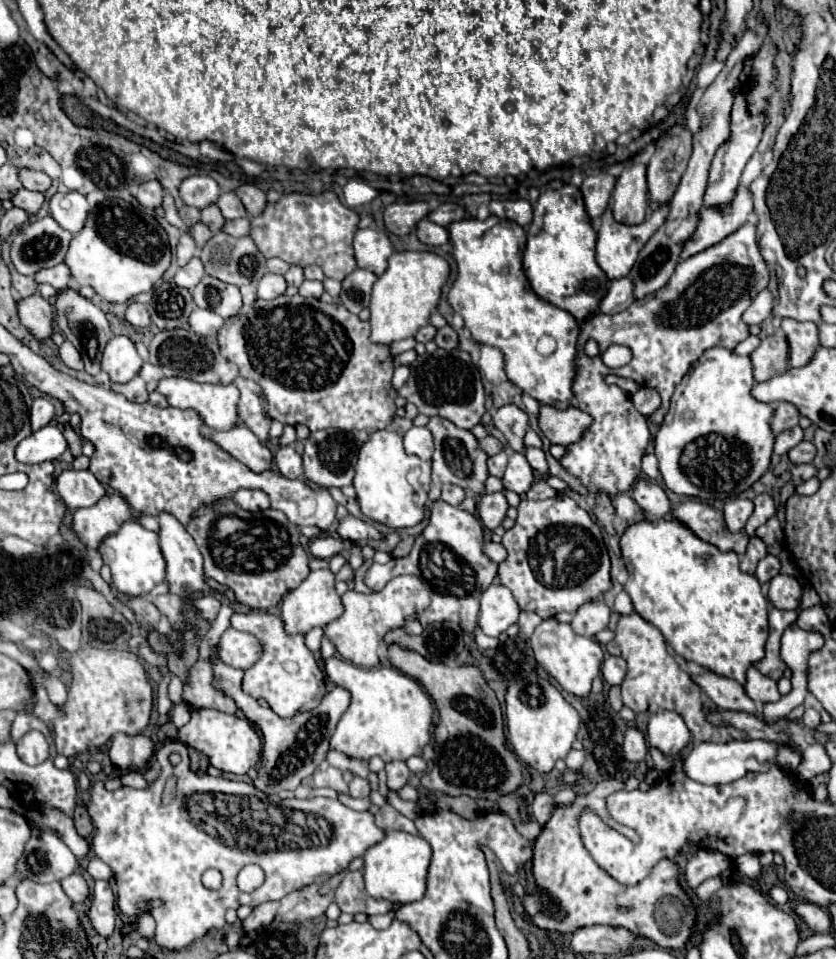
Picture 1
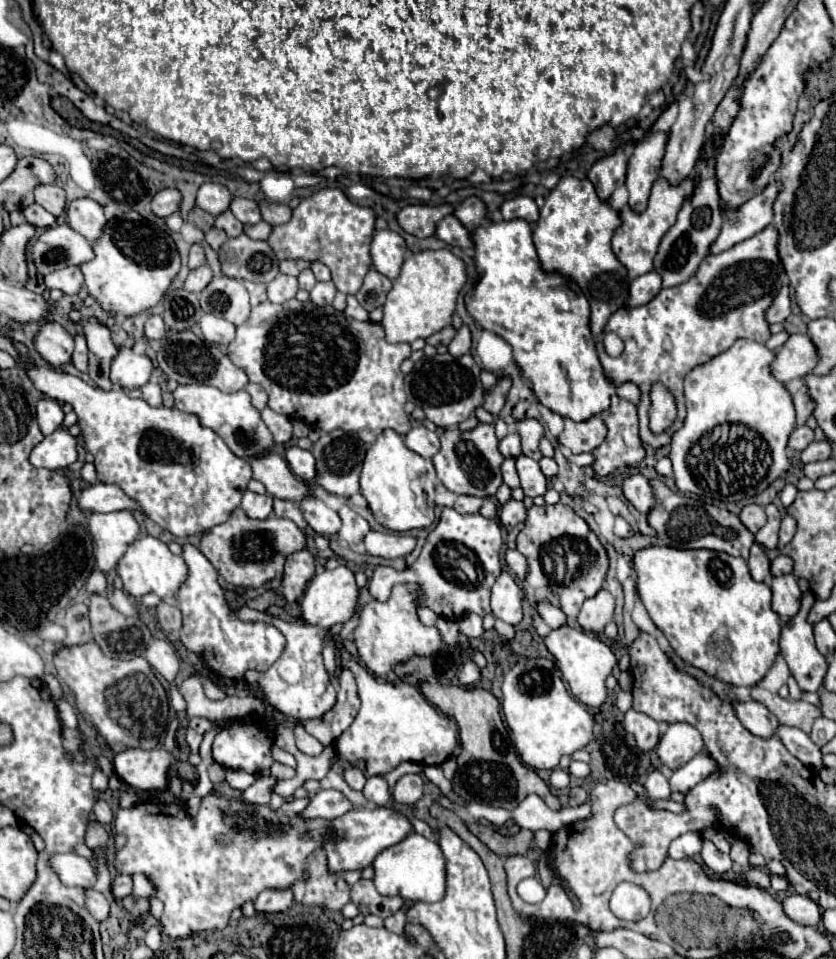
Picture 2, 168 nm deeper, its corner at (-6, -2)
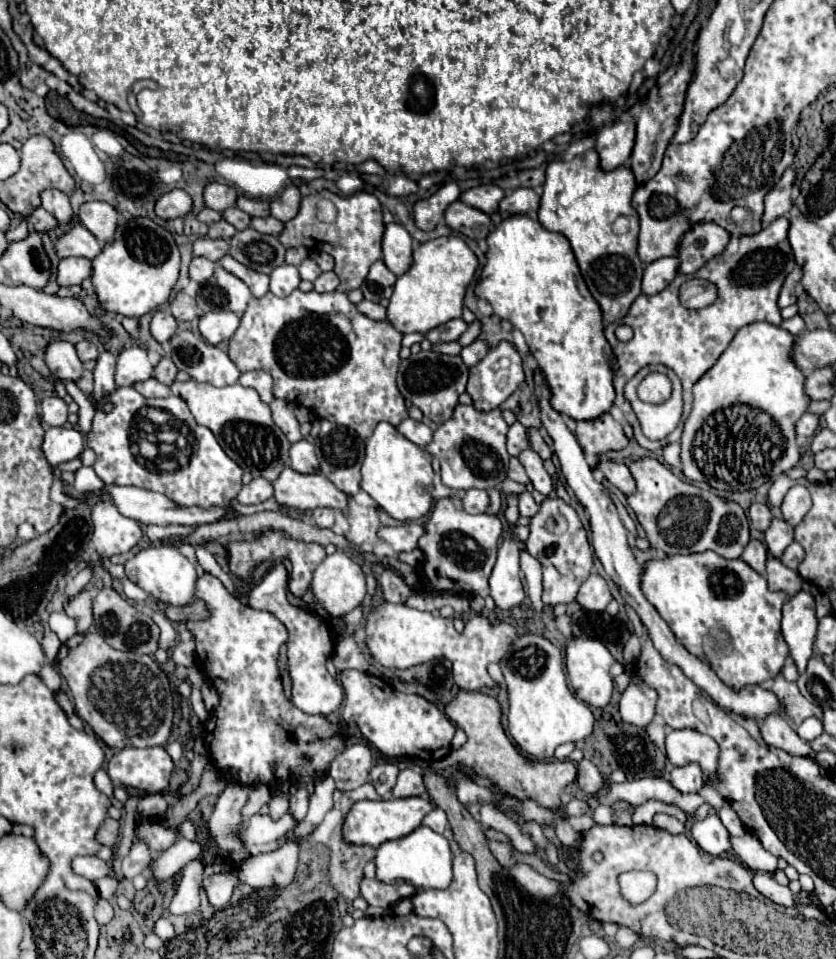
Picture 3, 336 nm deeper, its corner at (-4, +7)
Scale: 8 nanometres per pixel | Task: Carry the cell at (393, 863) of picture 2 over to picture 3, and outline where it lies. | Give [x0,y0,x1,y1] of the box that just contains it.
[375,826,451,888]

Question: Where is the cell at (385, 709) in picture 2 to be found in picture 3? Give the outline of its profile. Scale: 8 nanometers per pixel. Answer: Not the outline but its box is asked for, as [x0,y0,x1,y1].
[339,670,455,762]

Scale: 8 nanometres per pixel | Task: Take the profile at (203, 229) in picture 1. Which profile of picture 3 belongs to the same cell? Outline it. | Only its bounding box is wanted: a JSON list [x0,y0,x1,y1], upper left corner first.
[209,220,237,240]

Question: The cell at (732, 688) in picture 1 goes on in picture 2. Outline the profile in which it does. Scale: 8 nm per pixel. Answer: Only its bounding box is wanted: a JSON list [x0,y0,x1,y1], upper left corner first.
[733,701,779,739]

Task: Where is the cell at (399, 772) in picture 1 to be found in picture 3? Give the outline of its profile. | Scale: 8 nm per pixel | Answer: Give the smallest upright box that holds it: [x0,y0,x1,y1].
[393,770,427,798]

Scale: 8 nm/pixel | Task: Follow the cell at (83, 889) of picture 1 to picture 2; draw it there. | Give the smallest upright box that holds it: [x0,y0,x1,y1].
[85,889,109,921]

